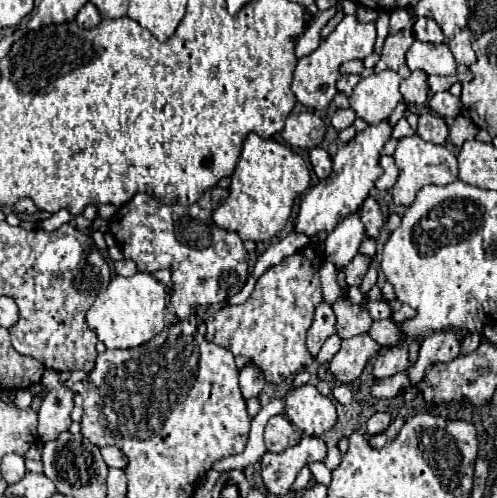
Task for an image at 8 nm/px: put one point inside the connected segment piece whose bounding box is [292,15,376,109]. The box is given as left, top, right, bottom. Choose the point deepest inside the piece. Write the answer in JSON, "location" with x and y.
{"location":[314,85]}

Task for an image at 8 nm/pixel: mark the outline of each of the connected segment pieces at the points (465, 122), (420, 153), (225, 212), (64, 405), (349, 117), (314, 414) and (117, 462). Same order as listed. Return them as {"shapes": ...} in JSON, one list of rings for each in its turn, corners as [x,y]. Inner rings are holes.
{"shapes":[[[[458,115],[454,125],[452,125],[452,129],[450,129],[450,141],[460,149],[462,143],[468,141],[468,139],[474,139],[476,133],[478,133],[478,127],[474,123],[470,123],[468,117]]],[[[420,135],[402,137],[398,141],[398,147],[396,147],[396,153],[394,153],[394,161],[396,161],[396,167],[400,171],[398,181],[392,187],[392,197],[394,197],[396,205],[408,207],[414,201],[416,191],[420,187],[424,187],[424,185],[430,185],[430,183],[432,185],[448,185],[448,183],[452,183],[452,181],[458,179],[456,157],[444,145],[428,143]]],[[[250,133],[242,145],[238,167],[230,177],[228,199],[214,209],[214,223],[220,229],[238,233],[244,241],[266,241],[272,239],[288,221],[294,199],[310,185],[310,171],[300,155],[288,145],[272,139],[262,139]]],[[[46,369],[40,381],[46,387],[46,397],[40,405],[40,421],[38,421],[38,437],[40,441],[52,441],[62,431],[66,431],[72,423],[70,411],[74,407],[74,393],[72,389],[60,383],[60,375],[56,371]]],[[[338,109],[338,111],[334,113],[334,117],[332,117],[332,127],[334,127],[336,131],[342,131],[342,129],[350,127],[350,125],[354,123],[354,119],[356,119],[356,115],[354,115],[352,109]]],[[[310,383],[294,387],[284,397],[286,407],[284,415],[308,435],[322,435],[324,431],[332,429],[336,423],[336,407],[334,403],[320,395],[318,389]]],[[[104,447],[104,449],[102,449],[102,459],[106,461],[106,465],[108,465],[108,467],[126,469],[126,465],[128,465],[126,455],[124,455],[118,447]]]]}

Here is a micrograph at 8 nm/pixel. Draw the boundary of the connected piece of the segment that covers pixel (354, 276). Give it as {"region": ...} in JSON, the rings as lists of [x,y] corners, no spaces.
{"region":[[[360,253],[350,261],[350,265],[344,269],[346,271],[346,283],[348,283],[348,287],[360,287],[362,279],[364,279],[364,275],[368,271],[368,265],[370,265],[370,259],[360,255]]]}

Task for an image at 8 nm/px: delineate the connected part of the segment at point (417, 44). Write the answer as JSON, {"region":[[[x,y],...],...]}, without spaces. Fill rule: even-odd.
{"region":[[[414,39],[406,53],[406,63],[410,71],[422,69],[428,75],[454,75],[456,71],[456,61],[446,43],[434,45]]]}

